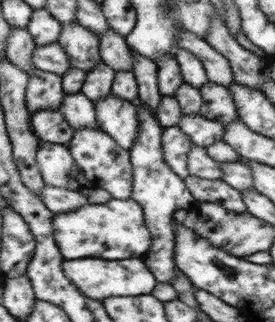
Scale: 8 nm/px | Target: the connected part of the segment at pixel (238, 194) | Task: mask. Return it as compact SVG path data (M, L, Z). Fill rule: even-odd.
M192 175L183 178L195 200L201 203L220 204L227 210L248 213L242 199L242 192L222 180L207 180Z

